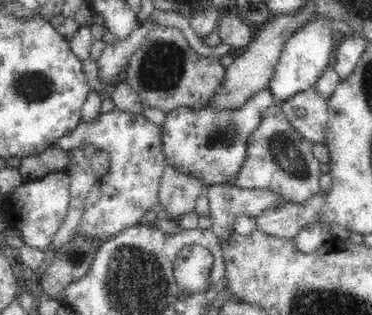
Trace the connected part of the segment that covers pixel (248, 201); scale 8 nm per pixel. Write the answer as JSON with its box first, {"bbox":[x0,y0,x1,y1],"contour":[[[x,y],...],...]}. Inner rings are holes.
{"bbox":[205,184,287,244],"contour":[[[218,184],[207,188],[205,195],[209,202],[209,216],[213,221],[213,228],[220,244],[227,241],[229,234],[235,230],[236,216],[246,214],[257,217],[268,207],[287,203],[287,200],[283,200],[283,196],[278,192]]]}

